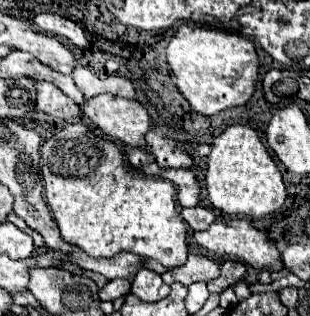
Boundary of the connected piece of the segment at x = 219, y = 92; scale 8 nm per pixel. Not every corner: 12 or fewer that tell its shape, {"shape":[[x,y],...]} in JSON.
{"shape":[[182,25],[166,61],[200,115],[256,91],[256,45]]}

